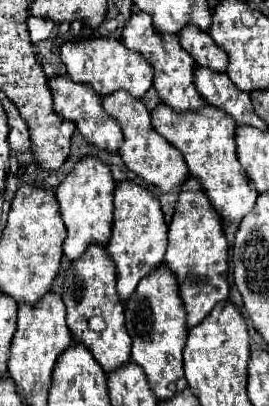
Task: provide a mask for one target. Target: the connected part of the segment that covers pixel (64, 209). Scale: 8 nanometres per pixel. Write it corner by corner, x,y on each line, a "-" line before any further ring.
94,156
80,160
74,170
64,178
56,190
56,200
60,206
62,220
66,224
68,236
64,240
64,256
74,262
78,260
90,244
106,246
112,232
112,198
114,198
114,180
110,168

